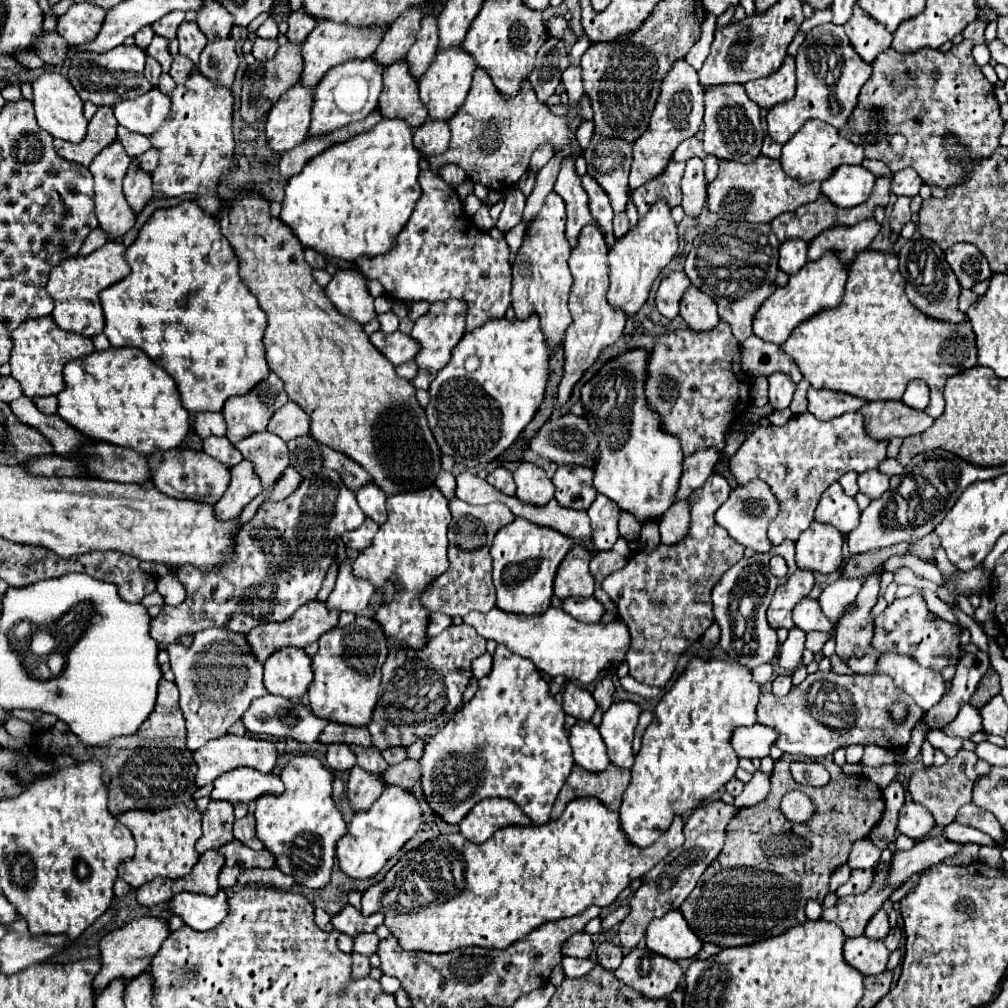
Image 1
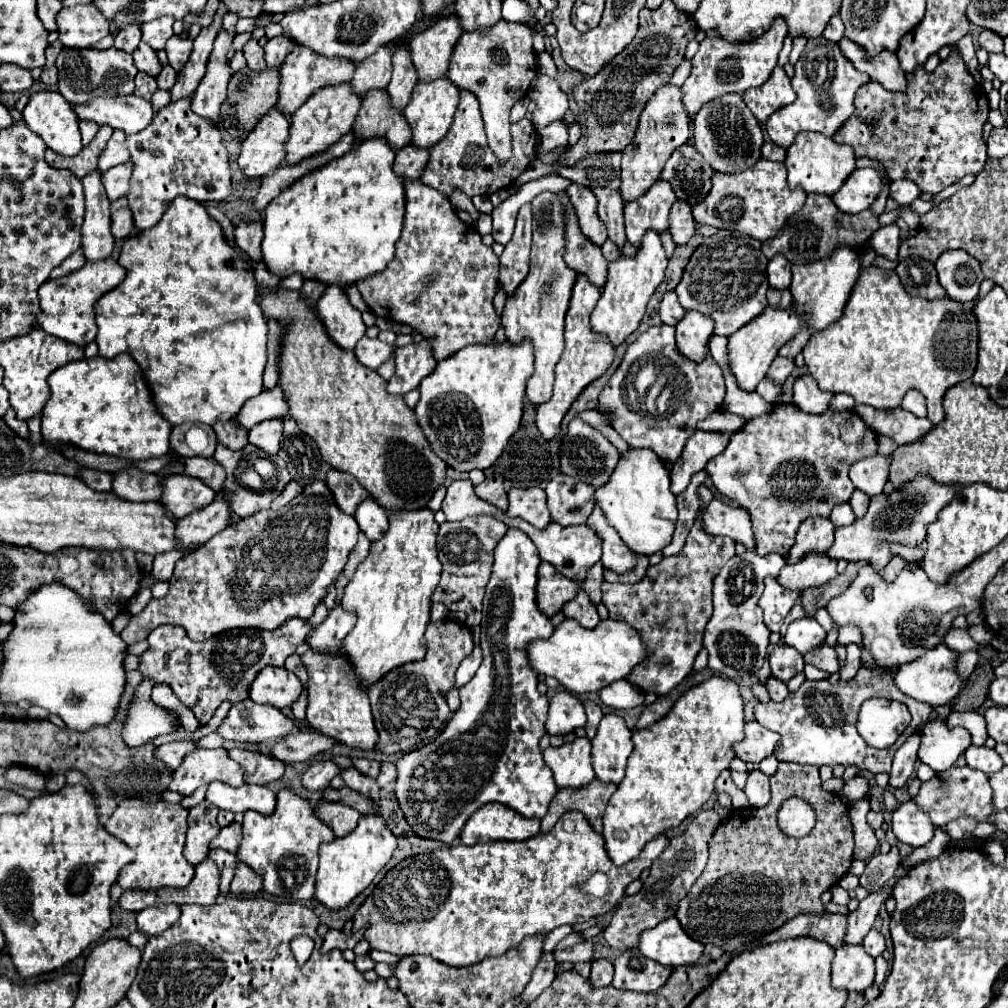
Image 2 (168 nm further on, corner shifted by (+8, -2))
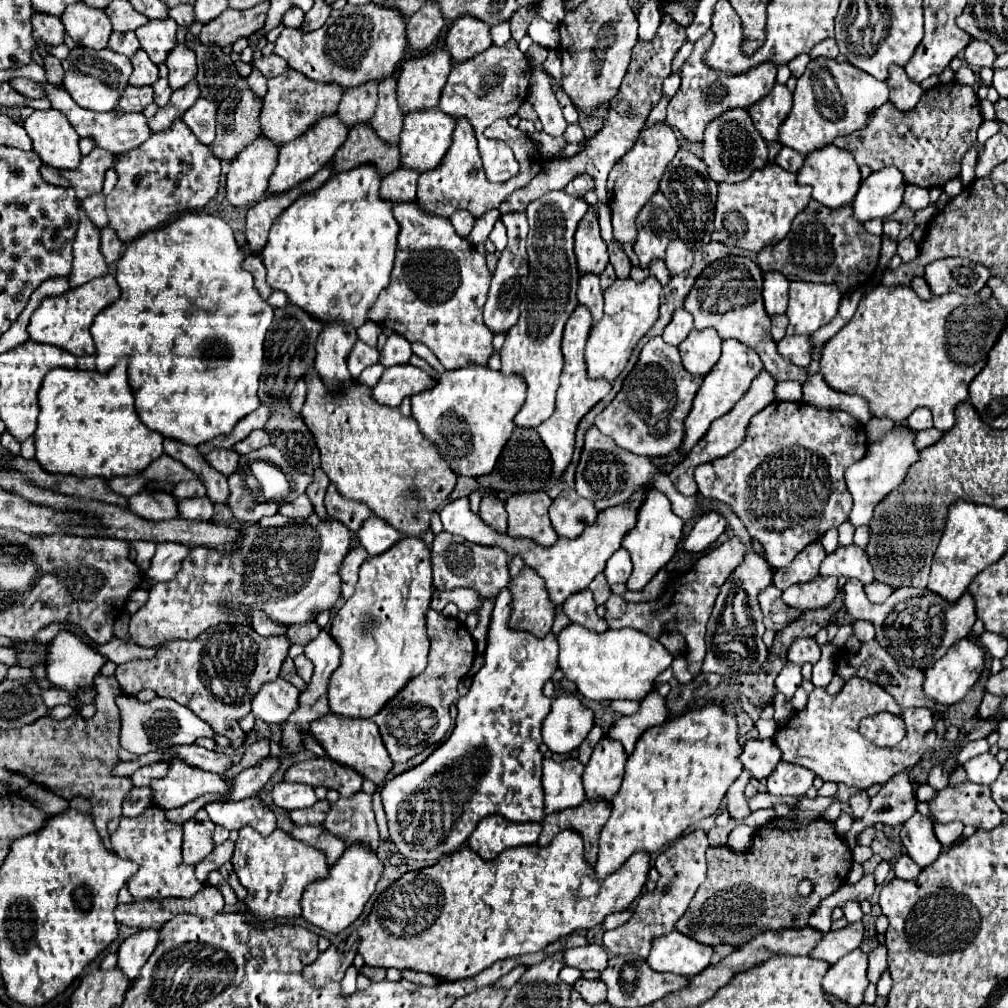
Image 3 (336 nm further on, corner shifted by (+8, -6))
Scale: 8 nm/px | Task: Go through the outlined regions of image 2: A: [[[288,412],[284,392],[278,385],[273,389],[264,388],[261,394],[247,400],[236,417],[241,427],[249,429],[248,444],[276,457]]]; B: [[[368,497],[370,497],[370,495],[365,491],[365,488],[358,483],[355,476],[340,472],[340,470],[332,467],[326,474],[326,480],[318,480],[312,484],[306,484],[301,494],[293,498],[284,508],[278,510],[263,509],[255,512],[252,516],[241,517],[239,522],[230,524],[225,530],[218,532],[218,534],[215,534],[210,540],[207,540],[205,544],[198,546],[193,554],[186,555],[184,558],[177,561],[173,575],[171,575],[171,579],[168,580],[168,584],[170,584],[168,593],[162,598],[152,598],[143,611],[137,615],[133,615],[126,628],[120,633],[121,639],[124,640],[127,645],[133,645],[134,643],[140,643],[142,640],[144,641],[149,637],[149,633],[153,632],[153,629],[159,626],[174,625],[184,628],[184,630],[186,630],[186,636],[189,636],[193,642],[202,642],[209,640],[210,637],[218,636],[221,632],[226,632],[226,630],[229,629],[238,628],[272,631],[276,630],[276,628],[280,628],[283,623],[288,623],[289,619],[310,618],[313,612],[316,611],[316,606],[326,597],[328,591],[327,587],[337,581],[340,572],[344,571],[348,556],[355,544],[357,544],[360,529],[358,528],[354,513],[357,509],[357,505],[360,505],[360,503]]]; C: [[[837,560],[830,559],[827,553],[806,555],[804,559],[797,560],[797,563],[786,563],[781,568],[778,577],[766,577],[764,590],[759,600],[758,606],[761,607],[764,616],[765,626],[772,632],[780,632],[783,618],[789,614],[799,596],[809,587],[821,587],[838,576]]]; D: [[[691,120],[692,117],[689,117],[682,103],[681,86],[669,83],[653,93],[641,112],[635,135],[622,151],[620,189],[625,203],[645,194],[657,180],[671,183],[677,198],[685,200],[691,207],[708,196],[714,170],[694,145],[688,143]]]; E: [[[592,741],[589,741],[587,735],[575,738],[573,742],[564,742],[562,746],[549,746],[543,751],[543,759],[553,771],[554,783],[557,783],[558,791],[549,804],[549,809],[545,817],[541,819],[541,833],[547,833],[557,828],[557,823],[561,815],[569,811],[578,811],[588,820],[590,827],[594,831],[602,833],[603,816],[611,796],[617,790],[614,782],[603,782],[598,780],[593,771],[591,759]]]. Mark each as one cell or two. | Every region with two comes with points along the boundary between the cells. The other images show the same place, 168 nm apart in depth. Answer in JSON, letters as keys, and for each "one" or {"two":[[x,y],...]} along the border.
{"A":{"two":[[283,419],[263,419],[249,429]]},"B":{"two":[[324,480],[336,505],[342,511],[353,515]]},"C":{"two":[[777,577],[776,580],[782,586],[789,590],[800,590],[802,592]]},"D":{"two":[[687,143],[683,143],[670,154],[661,169],[660,179]]},"E":{"two":[[595,779],[580,787],[565,786],[558,789]]}}

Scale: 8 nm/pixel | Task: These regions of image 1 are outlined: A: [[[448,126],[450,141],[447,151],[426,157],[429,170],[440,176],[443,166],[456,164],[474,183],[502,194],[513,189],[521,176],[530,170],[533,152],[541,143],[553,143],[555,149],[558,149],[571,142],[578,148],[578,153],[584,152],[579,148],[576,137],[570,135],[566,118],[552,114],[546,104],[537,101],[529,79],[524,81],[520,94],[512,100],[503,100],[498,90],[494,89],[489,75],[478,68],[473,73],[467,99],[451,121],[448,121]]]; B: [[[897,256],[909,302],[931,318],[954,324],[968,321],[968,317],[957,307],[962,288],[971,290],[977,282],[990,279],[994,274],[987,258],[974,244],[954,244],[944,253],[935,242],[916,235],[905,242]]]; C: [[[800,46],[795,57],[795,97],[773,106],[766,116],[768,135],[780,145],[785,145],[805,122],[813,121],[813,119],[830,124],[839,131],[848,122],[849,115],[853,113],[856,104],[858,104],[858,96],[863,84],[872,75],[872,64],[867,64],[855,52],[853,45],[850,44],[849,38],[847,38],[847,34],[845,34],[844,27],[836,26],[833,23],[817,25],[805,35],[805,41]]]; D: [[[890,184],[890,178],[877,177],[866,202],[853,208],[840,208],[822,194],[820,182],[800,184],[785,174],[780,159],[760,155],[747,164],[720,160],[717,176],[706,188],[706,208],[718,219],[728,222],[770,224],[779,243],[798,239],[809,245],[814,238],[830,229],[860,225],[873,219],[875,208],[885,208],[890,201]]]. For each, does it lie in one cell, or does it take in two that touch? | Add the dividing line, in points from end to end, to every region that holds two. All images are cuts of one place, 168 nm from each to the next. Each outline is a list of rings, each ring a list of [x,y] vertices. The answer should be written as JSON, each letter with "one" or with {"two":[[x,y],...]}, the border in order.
{"A":"one","B":{"two":[[944,253],[945,260],[961,289]]},"C":"one","D":{"two":[[821,192],[812,201],[804,203],[791,211],[781,213],[769,223]]}}

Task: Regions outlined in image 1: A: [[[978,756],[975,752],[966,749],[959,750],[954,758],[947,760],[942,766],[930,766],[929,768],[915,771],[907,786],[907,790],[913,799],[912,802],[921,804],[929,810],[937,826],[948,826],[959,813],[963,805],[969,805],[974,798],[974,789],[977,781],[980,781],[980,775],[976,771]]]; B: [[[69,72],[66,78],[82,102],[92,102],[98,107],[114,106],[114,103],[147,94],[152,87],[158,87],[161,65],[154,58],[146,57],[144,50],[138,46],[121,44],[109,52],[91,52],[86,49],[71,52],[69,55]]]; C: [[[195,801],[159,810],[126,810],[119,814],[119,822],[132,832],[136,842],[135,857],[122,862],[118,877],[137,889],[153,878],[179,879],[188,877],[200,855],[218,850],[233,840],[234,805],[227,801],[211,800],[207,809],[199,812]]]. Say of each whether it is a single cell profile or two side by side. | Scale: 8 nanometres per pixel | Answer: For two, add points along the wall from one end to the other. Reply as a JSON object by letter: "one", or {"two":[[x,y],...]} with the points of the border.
{"A":"one","B":{"two":[[146,57],[142,73],[151,87]]},"C":{"two":[[202,814],[202,833],[194,843],[194,848],[200,854]]}}

